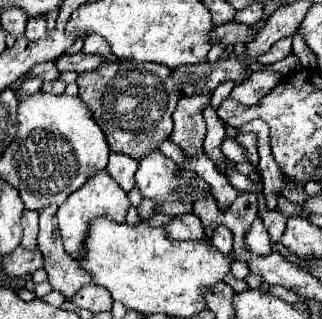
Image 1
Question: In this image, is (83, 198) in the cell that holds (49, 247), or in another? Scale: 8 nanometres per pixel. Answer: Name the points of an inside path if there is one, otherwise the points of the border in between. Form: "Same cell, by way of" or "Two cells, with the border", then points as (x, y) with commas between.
Two cells, with the border (58, 206), (56, 219), (58, 222), (58, 229), (60, 230), (60, 235), (62, 236), (64, 247), (66, 248), (66, 251), (75, 260), (78, 260)

